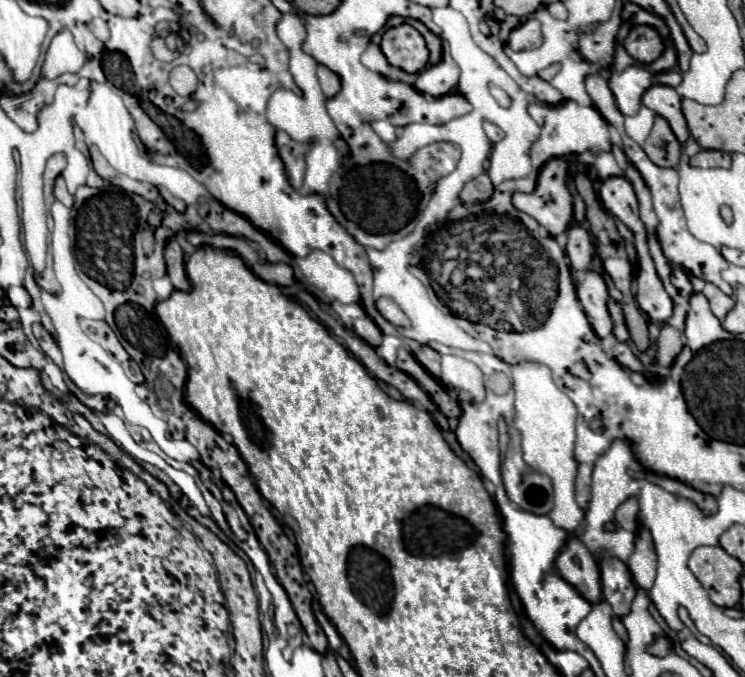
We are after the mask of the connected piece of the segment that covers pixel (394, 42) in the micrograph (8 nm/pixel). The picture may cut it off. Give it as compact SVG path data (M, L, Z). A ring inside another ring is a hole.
M399 25L385 31L381 51L387 61L407 73L419 73L427 67L429 49L425 39L411 25Z

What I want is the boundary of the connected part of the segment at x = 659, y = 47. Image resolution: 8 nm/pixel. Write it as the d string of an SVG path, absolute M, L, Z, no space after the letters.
M637 25L629 31L629 37L625 39L625 51L639 65L649 65L663 53L663 41L659 33L649 25Z

